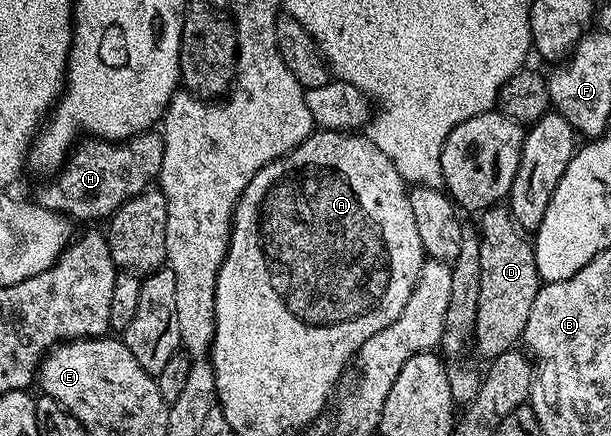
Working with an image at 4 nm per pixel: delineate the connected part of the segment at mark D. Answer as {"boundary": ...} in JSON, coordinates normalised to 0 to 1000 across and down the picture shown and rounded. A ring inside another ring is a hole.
{"boundary":[[[804,472],[784,502],[789,672],[782,672],[776,796],[797,819],[810,819],[840,803],[853,784],[861,736],[867,736],[867,706],[874,702],[874,681],[881,681],[887,642],[881,626],[872,550],[861,523],[848,516],[830,472]]]}

